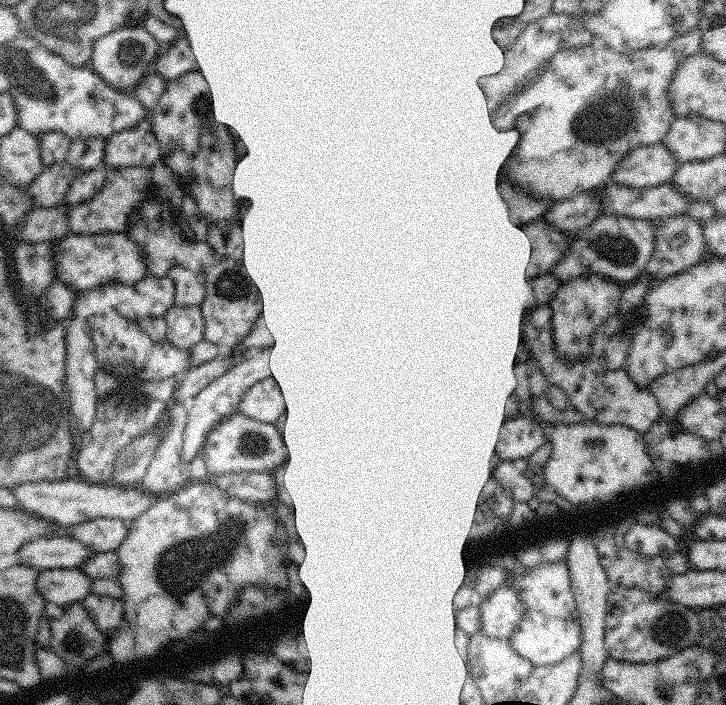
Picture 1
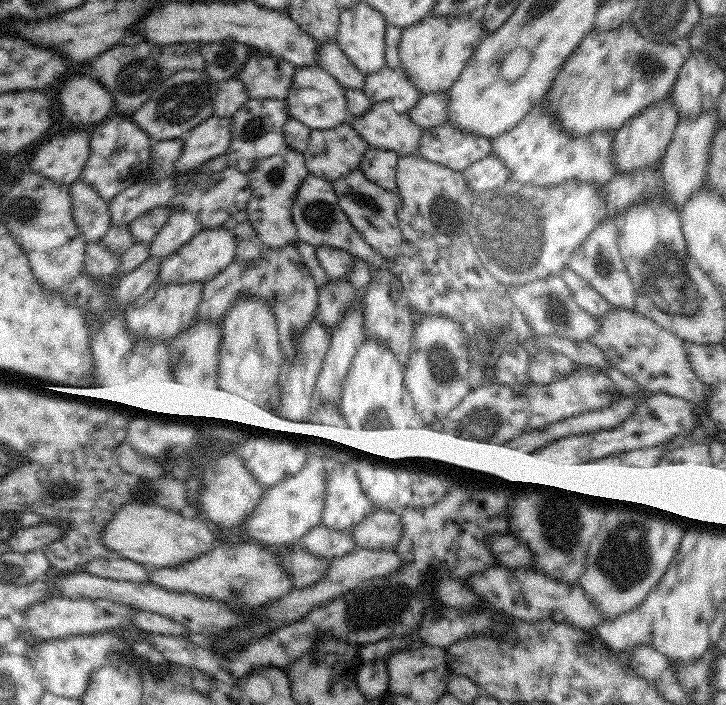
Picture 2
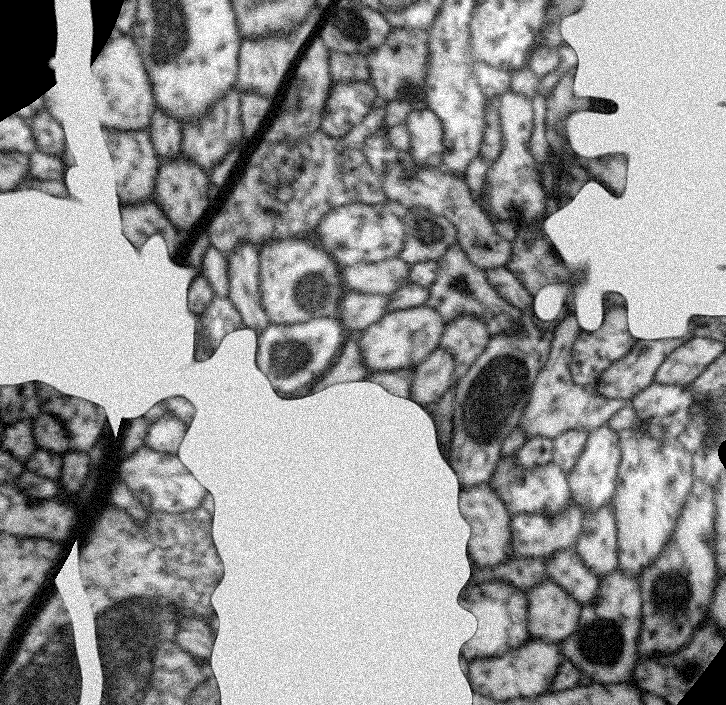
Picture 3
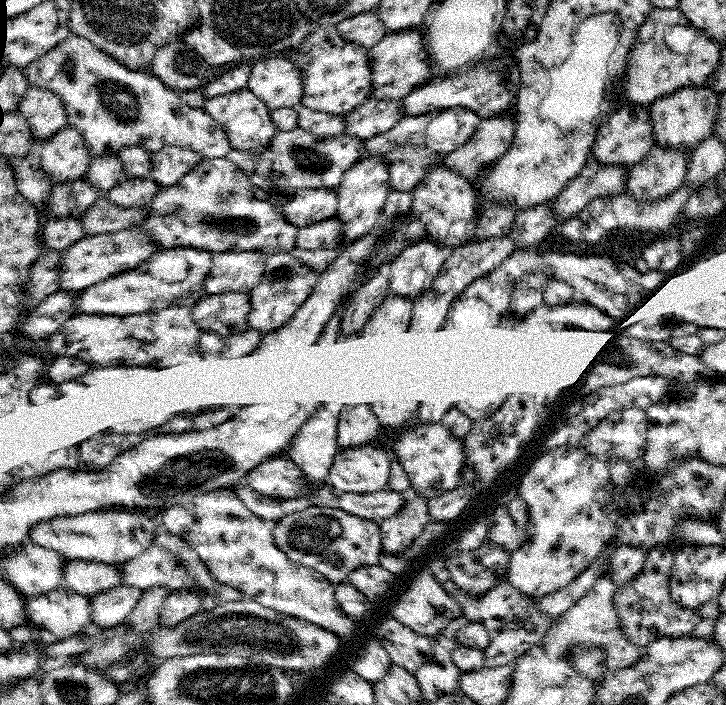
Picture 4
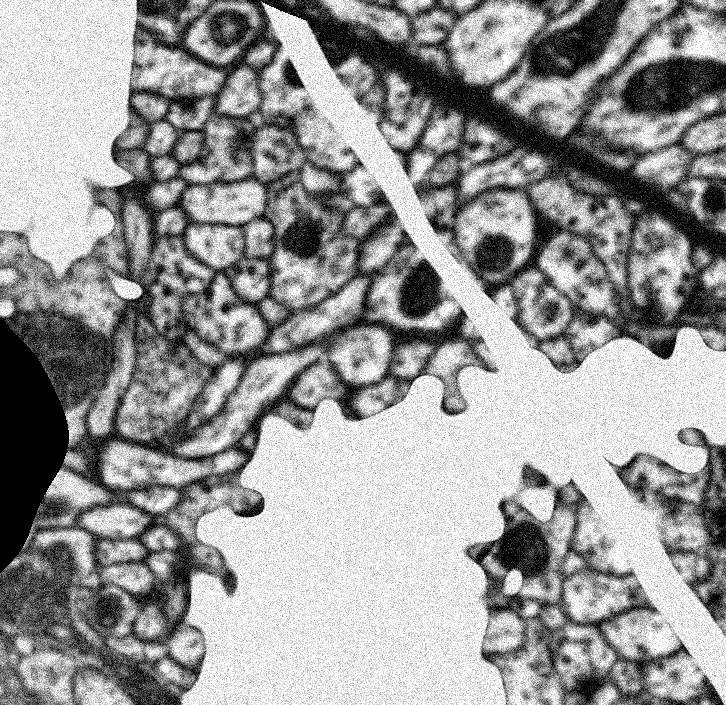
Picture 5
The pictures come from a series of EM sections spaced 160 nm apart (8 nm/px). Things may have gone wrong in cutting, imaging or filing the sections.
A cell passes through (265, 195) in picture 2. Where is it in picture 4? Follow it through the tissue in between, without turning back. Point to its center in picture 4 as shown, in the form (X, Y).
(246, 121)

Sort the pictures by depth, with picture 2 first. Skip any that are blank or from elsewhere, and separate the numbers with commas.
2, 3, 5, 1, 4

